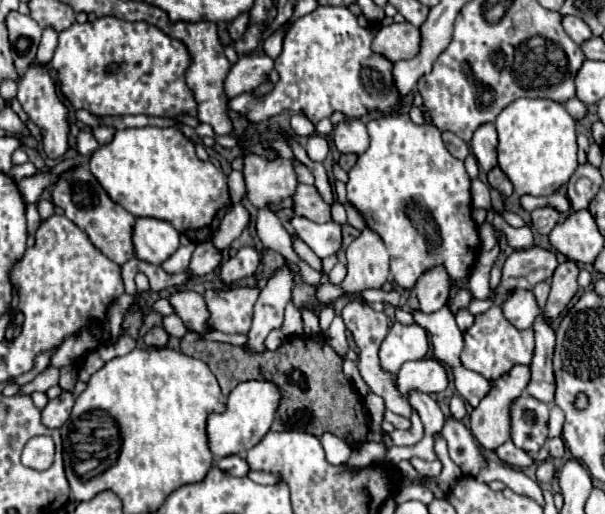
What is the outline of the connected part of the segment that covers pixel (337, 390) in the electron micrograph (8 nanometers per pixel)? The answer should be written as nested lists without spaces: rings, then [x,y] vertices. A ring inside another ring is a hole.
[[[188,331],[184,335],[184,339],[182,339],[180,351],[190,355],[190,357],[202,359],[210,367],[214,377],[218,379],[224,395],[228,395],[242,381],[250,381],[250,379],[270,379],[270,381],[274,381],[282,389],[284,397],[282,397],[282,403],[280,403],[280,407],[276,411],[272,431],[274,431],[274,427],[288,427],[288,429],[294,429],[294,431],[312,433],[314,437],[322,437],[324,433],[332,433],[332,435],[340,437],[342,441],[346,441],[350,447],[366,443],[366,435],[370,433],[370,427],[368,427],[370,423],[368,423],[368,415],[364,413],[362,397],[354,391],[350,381],[344,377],[342,359],[336,355],[336,351],[326,341],[322,343],[322,341],[316,341],[316,339],[294,337],[294,343],[286,341],[276,351],[266,351],[266,353],[256,355],[256,353],[244,351],[244,347],[234,347],[234,345],[228,345],[228,343],[208,341],[200,333]]]

